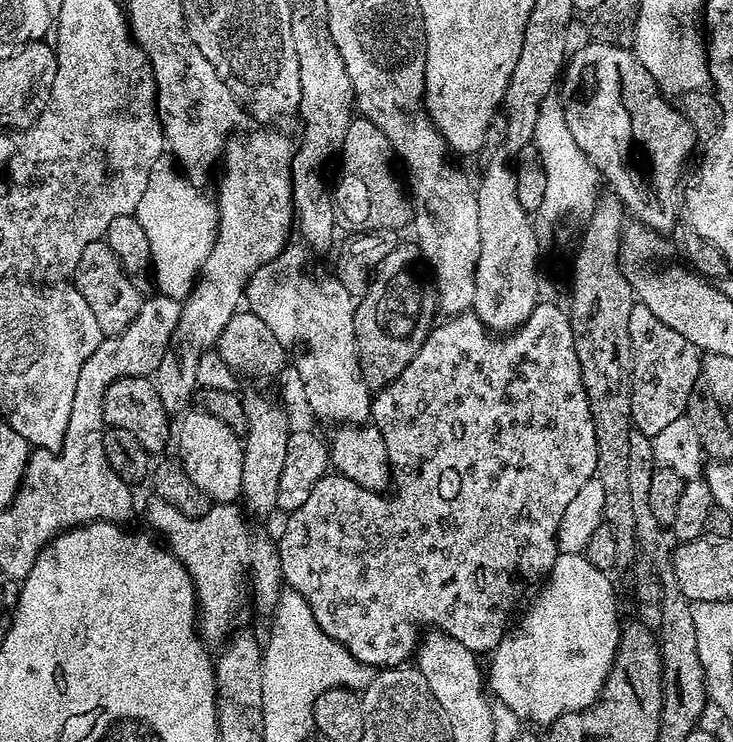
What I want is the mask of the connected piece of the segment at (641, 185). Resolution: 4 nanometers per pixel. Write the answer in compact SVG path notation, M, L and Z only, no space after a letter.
M587 42L567 57L566 74L572 80L580 76L572 100L563 101L566 126L578 144L578 149L597 169L603 183L609 184L611 195L617 196L633 221L668 234L682 216L682 180L684 163L696 148L698 137L694 126L680 112L679 107L661 92L650 70L642 66L635 51L609 44Z

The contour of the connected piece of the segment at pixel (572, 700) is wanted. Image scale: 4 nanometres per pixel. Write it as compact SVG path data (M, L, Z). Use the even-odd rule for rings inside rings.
M561 551L557 555L554 566L548 571L546 583L543 585L545 588L537 594L536 601L528 608L528 613L520 621L517 619L511 631L500 639L500 644L496 648L496 651L491 653L490 656L492 665L486 668L486 684L490 692L491 690L493 692L491 692L491 695L493 697L496 695L518 719L533 720L536 724L547 726L553 724L559 716L565 716L567 712L581 712L583 708L588 708L591 704L596 703L600 691L604 689L604 683L606 682L608 673L612 671L612 663L616 657L616 650L620 647L622 620L616 617L616 592L612 589L612 578L609 573L598 570L583 554Z

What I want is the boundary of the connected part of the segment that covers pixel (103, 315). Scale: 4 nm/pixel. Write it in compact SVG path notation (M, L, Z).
M103 238L90 242L86 250L82 250L82 258L78 258L76 263L74 283L78 294L86 298L86 306L90 306L94 319L105 336L113 336L126 330L126 326L130 326L130 322L138 314L142 303L141 289L128 281L118 258L114 258L114 250L110 250Z

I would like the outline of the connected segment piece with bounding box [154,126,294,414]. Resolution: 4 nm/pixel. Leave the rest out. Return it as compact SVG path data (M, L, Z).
M260 126L256 128L257 132L252 132L249 136L236 136L233 135L229 139L228 143L224 146L224 155L222 157L222 168L224 164L224 177L220 180L220 200L218 199L218 223L216 226L216 241L214 246L197 276L197 281L193 285L191 292L185 297L185 300L181 303L180 314L178 318L178 324L174 328L173 334L171 334L170 342L167 344L166 352L162 354L162 362L158 362L156 371L154 373L154 383L156 386L156 393L158 398L162 398L162 406L169 412L169 414L183 413L189 407L189 400L197 389L196 369L198 367L198 360L204 351L211 349L214 345L222 330L225 329L227 322L230 322L230 318L233 314L239 311L241 304L243 303L247 287L249 284L249 278L266 262L272 261L283 250L285 244L289 243L291 232L294 232L294 209L292 206L292 153L294 151L294 140L288 136L283 136L283 131L273 130L268 126Z

